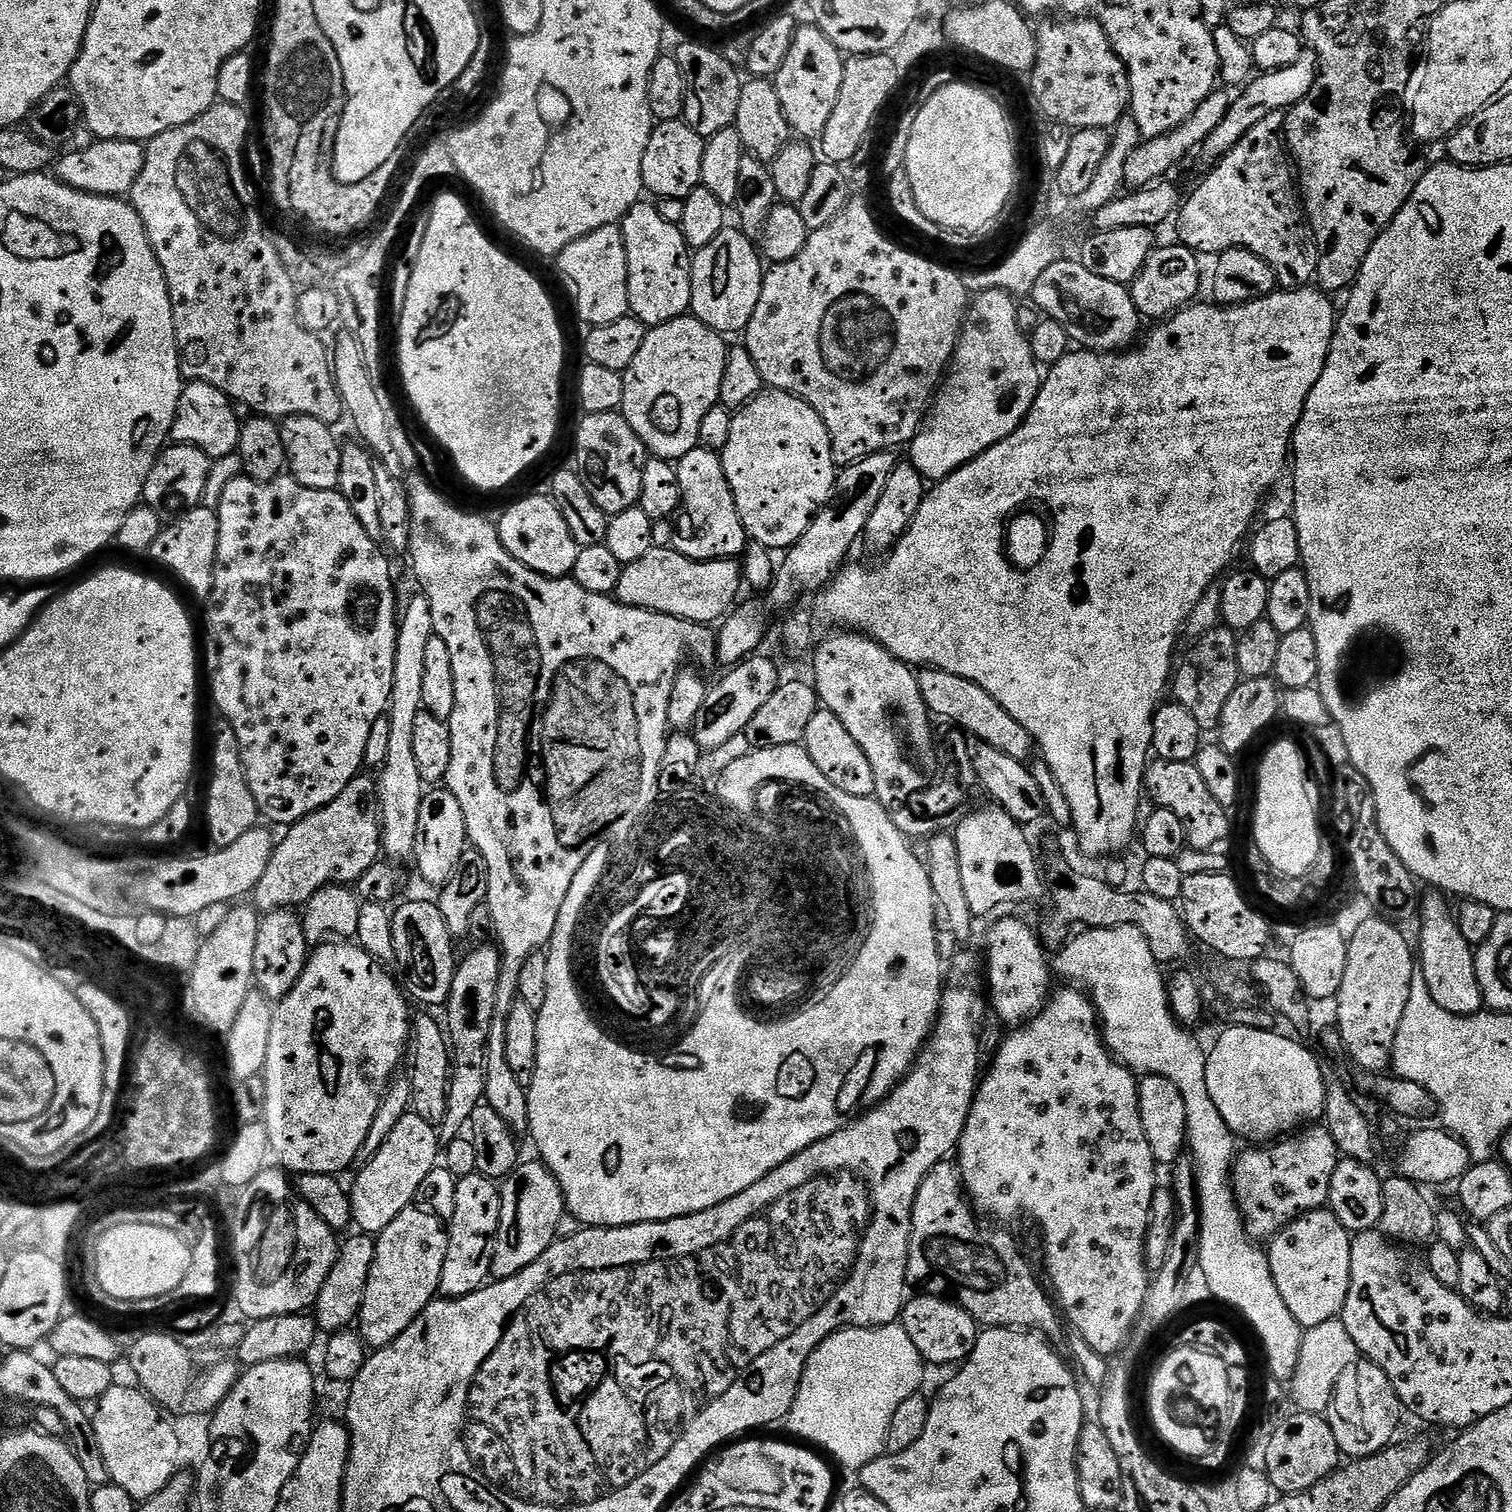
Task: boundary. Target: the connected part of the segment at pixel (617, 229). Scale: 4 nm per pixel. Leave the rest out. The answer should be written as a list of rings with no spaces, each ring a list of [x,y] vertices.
[[[620,224],[602,226],[563,248],[554,264],[560,267],[564,288],[572,295],[576,312],[585,320],[585,325],[595,326],[618,322],[629,315],[628,311],[628,263],[626,242]]]

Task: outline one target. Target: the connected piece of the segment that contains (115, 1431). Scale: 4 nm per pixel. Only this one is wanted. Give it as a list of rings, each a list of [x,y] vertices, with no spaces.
[[[113,1383],[112,1388],[95,1401],[96,1412],[93,1411],[91,1417],[94,1434],[98,1437],[98,1450],[102,1450],[102,1458],[106,1462],[109,1481],[122,1486],[122,1490],[126,1490],[126,1494],[130,1494],[133,1500],[143,1502],[157,1496],[178,1475],[176,1463],[180,1460],[180,1436],[172,1429],[171,1422],[164,1420],[165,1413],[156,1401],[147,1392],[129,1384]]]

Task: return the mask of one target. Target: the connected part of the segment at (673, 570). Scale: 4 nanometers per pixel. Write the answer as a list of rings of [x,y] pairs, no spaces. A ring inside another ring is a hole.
[[[653,546],[646,555],[638,558],[638,562],[623,565],[614,596],[626,606],[712,626],[723,621],[729,609],[741,599],[740,586],[742,588],[739,559],[691,560],[675,547]]]

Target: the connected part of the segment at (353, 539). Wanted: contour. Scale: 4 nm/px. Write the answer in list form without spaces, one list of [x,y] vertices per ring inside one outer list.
[[[243,474],[234,478],[234,482],[230,482],[230,486],[226,486],[226,491],[222,494],[220,505],[216,507],[216,517],[218,518],[218,554],[214,562],[214,586],[212,593],[206,598],[208,609],[204,612],[204,620],[208,623],[208,632],[212,635],[217,650],[220,651],[220,669],[212,676],[212,700],[216,703],[217,710],[224,715],[221,716],[223,723],[231,726],[234,730],[234,738],[238,738],[246,782],[250,786],[250,794],[254,794],[257,813],[263,819],[265,816],[269,820],[269,822],[267,821],[269,825],[284,824],[283,826],[291,826],[309,816],[314,810],[334,802],[334,798],[338,798],[338,794],[342,794],[342,790],[346,790],[346,786],[365,767],[366,742],[370,739],[370,730],[374,727],[374,722],[378,722],[378,718],[387,713],[388,699],[394,686],[394,650],[396,649],[396,626],[398,623],[396,592],[392,589],[392,568],[388,565],[389,557],[386,555],[385,549],[374,538],[370,538],[370,534],[362,526],[362,522],[358,522],[354,510],[350,510],[350,502],[346,502],[346,498],[342,498],[340,491],[331,492],[330,490],[303,488],[291,474],[281,474],[274,480],[252,480]]]

